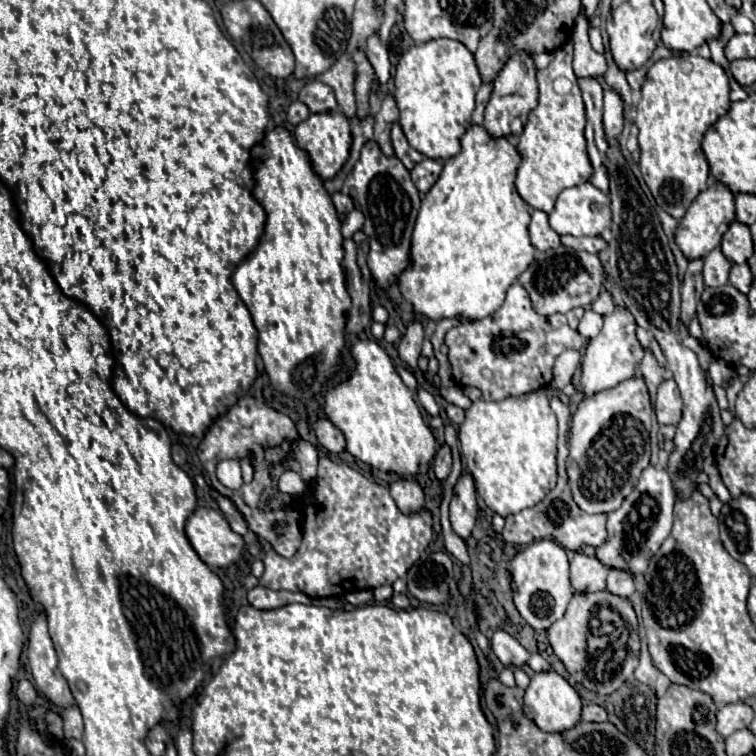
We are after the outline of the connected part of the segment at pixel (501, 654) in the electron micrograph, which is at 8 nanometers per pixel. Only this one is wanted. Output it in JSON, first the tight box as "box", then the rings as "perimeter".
{"box":[490,630,530,666],"perimeter":[[[496,630],[492,634],[490,648],[502,660],[504,666],[524,666],[528,662],[528,658],[530,658],[526,648],[504,630]]]}

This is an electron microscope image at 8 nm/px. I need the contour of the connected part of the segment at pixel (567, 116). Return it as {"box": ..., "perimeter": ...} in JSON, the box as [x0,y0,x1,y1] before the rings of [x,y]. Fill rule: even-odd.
{"box":[516,44,592,214],"perimeter":[[[566,44],[564,48],[556,50],[554,60],[548,64],[548,68],[536,72],[536,80],[540,90],[538,106],[528,114],[528,122],[516,144],[516,150],[522,158],[516,176],[516,190],[526,204],[550,214],[556,196],[564,188],[584,184],[592,176],[592,164],[588,160],[584,140],[584,102],[580,96],[578,80],[572,72],[572,44]],[[556,78],[566,78],[572,86],[570,92],[558,94],[554,90]]]}

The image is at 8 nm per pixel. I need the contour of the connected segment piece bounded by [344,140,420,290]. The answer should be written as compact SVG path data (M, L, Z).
M376 140L364 144L358 162L344 180L344 186L348 186L354 204L366 218L362 232L368 236L370 242L368 266L378 288L384 290L404 270L404 264L408 264L410 236L416 222L416 214L420 210L418 190L412 184L410 172L404 168L404 164L400 164L396 156L386 156Z

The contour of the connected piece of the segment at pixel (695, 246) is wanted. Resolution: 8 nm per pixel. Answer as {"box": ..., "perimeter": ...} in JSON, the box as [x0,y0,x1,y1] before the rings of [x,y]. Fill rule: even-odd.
{"box":[674,182,734,260],"perimeter":[[[712,182],[704,192],[700,192],[696,196],[696,200],[688,208],[686,216],[676,226],[674,240],[676,240],[678,248],[682,250],[682,254],[688,260],[696,260],[696,258],[704,258],[708,252],[718,248],[720,240],[730,224],[730,216],[734,216],[734,194],[728,192],[728,188],[724,188],[724,184]]]}

